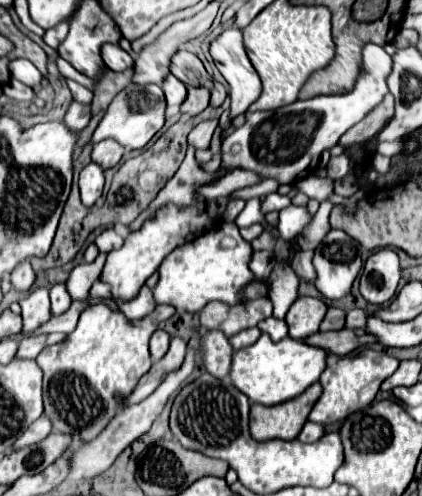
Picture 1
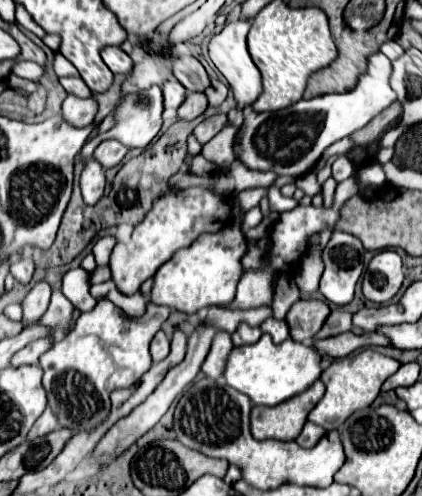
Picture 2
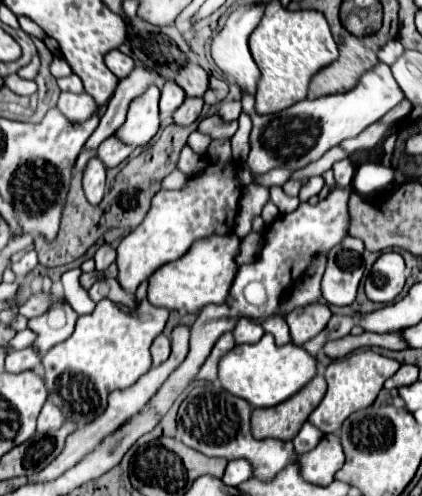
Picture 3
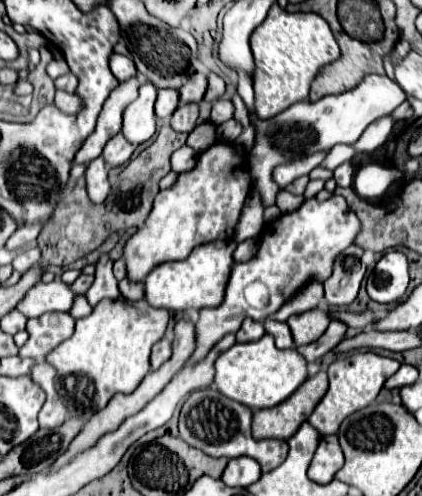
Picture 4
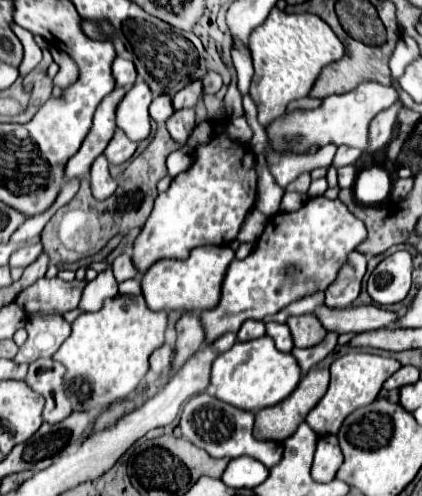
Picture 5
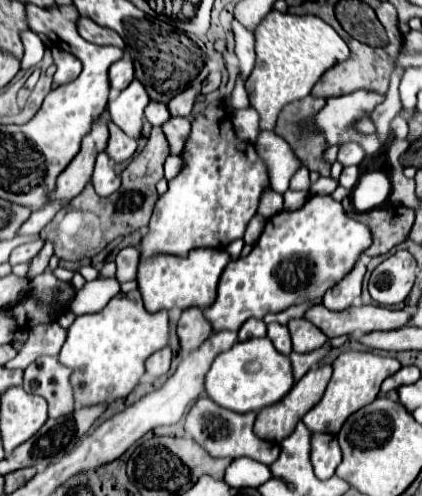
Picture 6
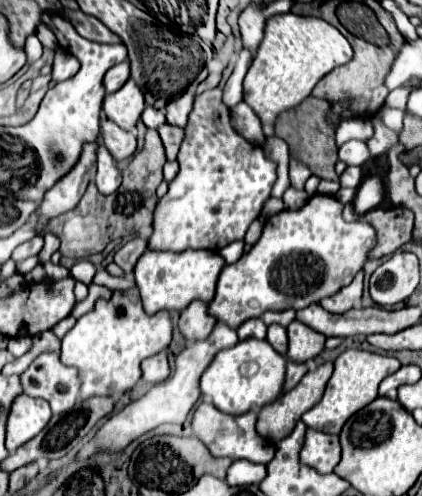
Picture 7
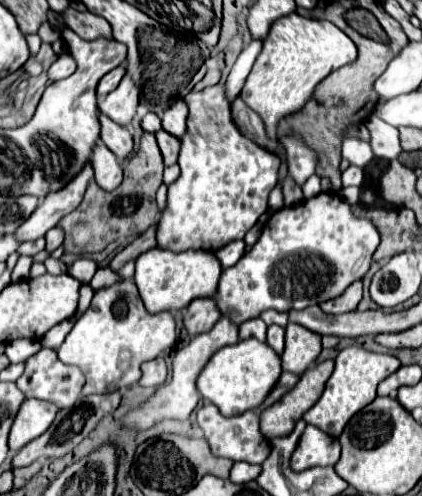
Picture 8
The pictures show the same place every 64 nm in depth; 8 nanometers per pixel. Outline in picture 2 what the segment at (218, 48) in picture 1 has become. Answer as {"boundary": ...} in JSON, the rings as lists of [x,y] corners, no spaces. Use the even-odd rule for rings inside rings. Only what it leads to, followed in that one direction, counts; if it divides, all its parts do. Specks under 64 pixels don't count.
{"boundary":[[[238,18],[236,22],[228,22],[224,26],[224,30],[220,34],[216,34],[210,44],[208,44],[208,52],[210,52],[210,58],[214,62],[214,66],[220,70],[220,74],[228,80],[232,92],[234,92],[234,100],[236,100],[236,108],[242,110],[250,104],[254,104],[254,100],[260,96],[262,92],[262,82],[260,82],[260,72],[258,68],[254,66],[250,54],[248,54],[248,48],[246,48],[246,34],[250,30],[250,20],[244,20],[244,18]]]}

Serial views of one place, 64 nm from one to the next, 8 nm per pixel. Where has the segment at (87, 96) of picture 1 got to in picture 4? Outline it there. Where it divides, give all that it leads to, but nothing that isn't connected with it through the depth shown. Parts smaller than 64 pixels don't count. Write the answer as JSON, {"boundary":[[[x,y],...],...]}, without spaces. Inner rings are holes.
{"boundary":[[[68,72],[68,74],[60,76],[60,78],[56,78],[56,88],[58,90],[66,90],[66,92],[76,92],[78,78],[72,72]]]}

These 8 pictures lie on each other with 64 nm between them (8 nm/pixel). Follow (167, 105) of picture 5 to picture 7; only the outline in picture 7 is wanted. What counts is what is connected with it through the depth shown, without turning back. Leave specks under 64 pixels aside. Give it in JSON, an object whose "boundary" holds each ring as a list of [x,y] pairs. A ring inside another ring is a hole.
{"boundary":[[[148,106],[144,112],[142,112],[142,120],[148,128],[158,128],[160,124],[166,122],[166,114],[162,110],[156,110],[152,106]]]}

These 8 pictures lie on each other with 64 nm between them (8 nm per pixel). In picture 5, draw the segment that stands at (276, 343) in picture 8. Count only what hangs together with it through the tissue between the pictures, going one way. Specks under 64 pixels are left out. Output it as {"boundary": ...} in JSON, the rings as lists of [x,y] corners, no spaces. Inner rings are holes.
{"boundary":[[[268,322],[266,324],[266,334],[274,338],[276,342],[276,348],[280,352],[290,352],[292,350],[292,336],[290,336],[290,330],[286,328],[286,324],[278,324],[278,322]]]}

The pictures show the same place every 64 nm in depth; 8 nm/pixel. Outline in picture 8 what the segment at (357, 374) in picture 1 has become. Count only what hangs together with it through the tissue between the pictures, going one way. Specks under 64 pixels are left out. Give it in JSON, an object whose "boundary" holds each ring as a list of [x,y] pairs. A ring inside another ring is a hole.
{"boundary":[[[356,346],[344,348],[336,358],[336,368],[330,380],[326,382],[326,390],[322,398],[304,414],[306,424],[316,426],[330,436],[340,436],[346,422],[376,398],[376,386],[386,376],[394,374],[398,368],[400,368],[400,360],[396,360],[390,354],[374,354]]]}

